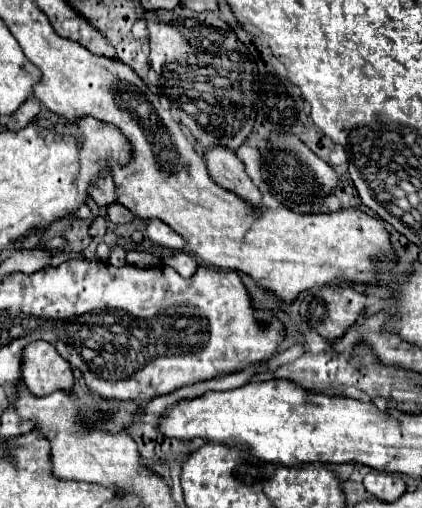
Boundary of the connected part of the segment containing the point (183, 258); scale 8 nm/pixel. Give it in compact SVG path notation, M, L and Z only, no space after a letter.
M185 253L167 255L167 257L163 259L163 263L165 263L165 265L169 265L169 267L173 267L173 269L175 269L179 275L183 275L183 277L191 277L191 275L193 275L193 271L195 271L195 267L197 267L195 257L185 255Z

